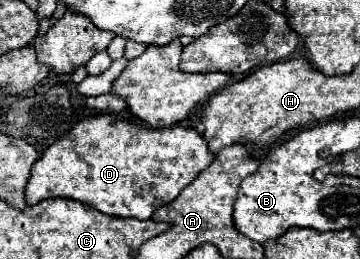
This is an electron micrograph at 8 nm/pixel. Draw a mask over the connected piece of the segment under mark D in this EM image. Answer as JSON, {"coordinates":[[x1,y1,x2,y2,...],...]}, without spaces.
{"coordinates":[[94,114,72,128,64,138,56,140,32,166,32,174,26,186,26,202,36,204,46,198,72,198,94,206,96,210,120,216,148,220,160,206,172,202,204,168,214,160,208,142,190,126,170,126,170,128,150,128,142,126,116,114]]}

